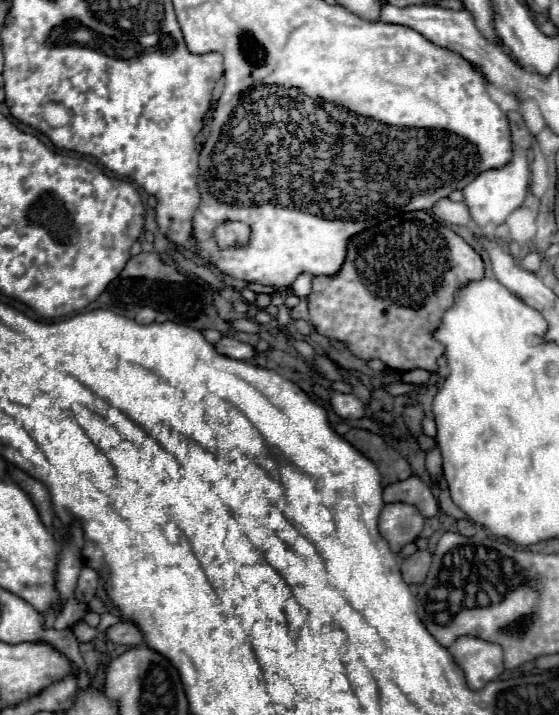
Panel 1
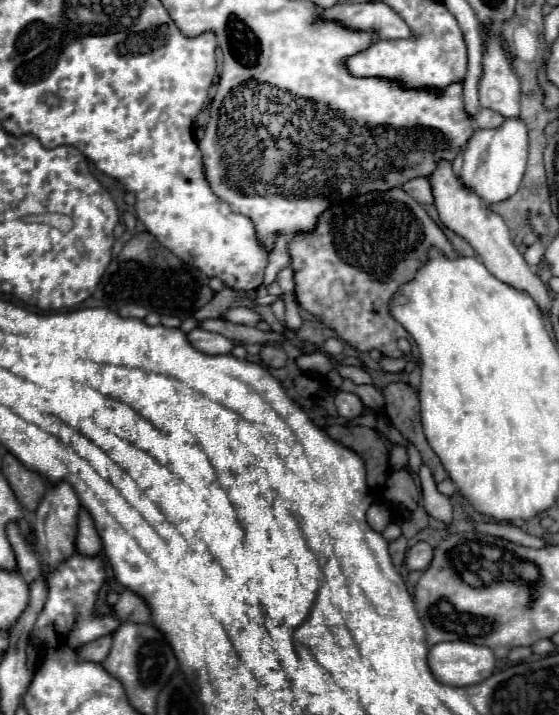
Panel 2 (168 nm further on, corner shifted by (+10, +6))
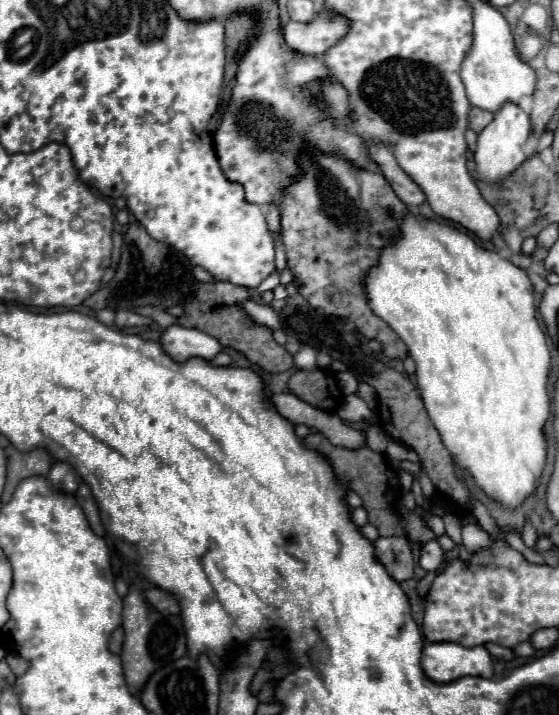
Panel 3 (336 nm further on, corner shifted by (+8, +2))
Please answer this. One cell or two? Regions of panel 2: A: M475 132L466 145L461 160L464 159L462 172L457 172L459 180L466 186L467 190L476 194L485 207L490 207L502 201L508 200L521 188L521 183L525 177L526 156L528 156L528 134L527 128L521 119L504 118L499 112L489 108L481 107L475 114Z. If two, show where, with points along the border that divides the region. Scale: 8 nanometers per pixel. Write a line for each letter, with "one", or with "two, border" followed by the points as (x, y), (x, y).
A: two, border (507, 119), (497, 128), (475, 127)

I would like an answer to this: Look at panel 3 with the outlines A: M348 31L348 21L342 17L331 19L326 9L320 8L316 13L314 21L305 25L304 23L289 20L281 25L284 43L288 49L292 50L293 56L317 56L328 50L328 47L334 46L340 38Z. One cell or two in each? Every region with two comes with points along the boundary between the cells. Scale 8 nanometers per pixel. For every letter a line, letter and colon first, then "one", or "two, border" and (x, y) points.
A: one

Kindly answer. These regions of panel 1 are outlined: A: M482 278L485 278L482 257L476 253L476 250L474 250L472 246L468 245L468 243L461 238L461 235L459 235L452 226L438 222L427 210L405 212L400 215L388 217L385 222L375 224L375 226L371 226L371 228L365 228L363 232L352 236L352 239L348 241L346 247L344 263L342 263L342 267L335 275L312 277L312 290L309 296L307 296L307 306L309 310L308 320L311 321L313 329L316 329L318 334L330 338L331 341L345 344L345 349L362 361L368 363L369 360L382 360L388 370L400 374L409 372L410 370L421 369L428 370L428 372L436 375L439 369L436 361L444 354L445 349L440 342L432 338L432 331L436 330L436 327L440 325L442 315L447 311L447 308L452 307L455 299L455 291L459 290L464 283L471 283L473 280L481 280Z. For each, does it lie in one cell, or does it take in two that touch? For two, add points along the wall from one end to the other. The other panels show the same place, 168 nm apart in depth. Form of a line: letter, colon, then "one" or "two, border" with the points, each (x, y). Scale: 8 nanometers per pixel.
A: one

